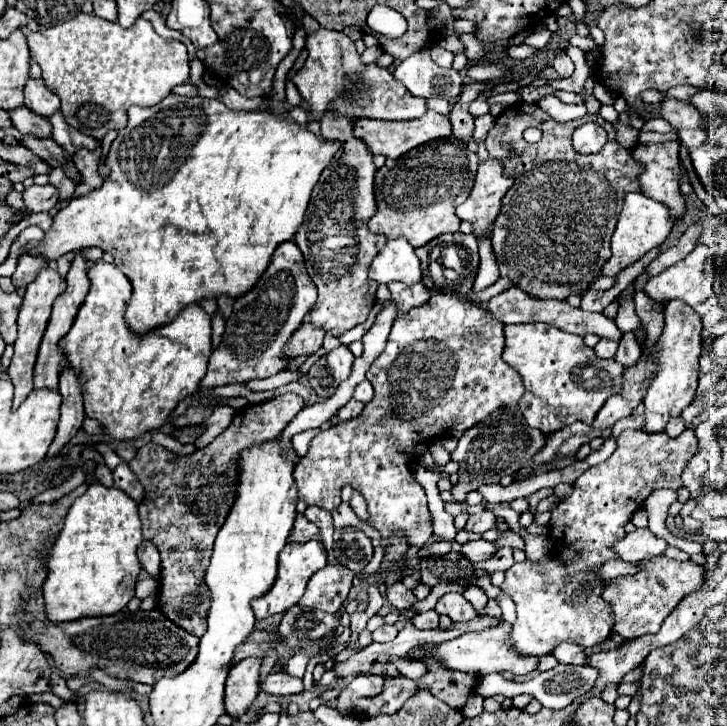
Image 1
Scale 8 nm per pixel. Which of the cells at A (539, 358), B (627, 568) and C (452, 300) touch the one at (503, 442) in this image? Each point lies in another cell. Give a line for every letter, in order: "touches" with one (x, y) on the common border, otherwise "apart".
A: touches (528, 424)
B: apart
C: touches (490, 414)

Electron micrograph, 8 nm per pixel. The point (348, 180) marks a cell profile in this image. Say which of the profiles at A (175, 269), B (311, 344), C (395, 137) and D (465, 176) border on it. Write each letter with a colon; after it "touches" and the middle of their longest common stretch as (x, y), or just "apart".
A: touches (309, 198)
B: touches (316, 325)
C: touches (361, 140)
D: touches (375, 211)

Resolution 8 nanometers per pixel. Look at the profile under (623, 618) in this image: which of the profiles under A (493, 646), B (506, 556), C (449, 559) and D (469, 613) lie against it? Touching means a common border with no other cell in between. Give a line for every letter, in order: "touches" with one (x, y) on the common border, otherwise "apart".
A: apart
B: apart
C: apart
D: apart

